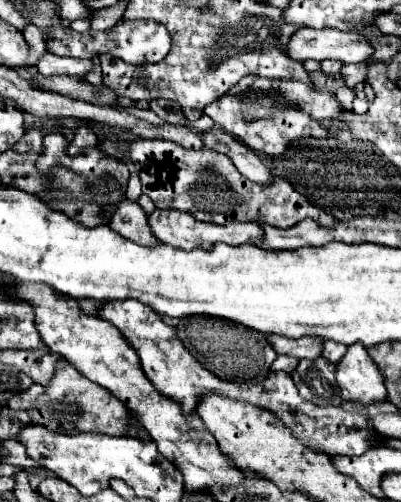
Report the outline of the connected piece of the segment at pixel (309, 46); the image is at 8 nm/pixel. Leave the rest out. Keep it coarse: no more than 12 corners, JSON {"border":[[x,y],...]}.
{"border":[[300,28],[292,60],[360,62],[372,50],[354,32]]}

